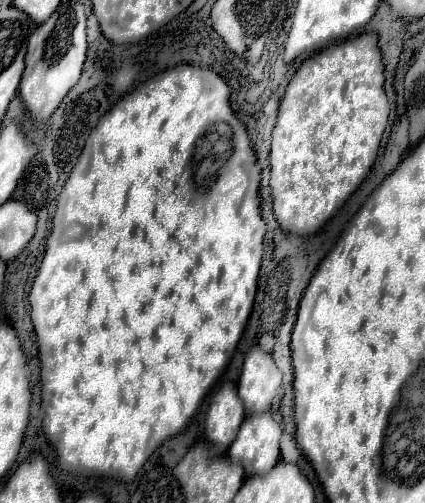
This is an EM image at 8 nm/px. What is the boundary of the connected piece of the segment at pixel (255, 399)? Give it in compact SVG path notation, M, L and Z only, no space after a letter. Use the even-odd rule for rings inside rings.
M253 347L243 361L239 377L239 399L245 405L245 413L265 413L271 407L273 397L281 385L281 373L273 357L259 347Z

